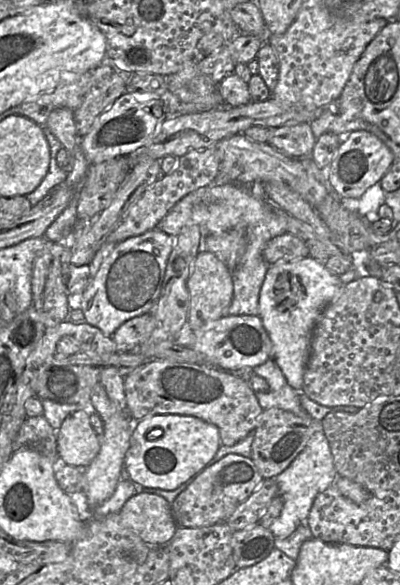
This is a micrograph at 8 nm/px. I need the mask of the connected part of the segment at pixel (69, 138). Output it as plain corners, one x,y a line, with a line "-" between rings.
65,107
53,110
43,127
49,129
69,152
70,156
75,155
78,150
79,137
76,132
74,111

